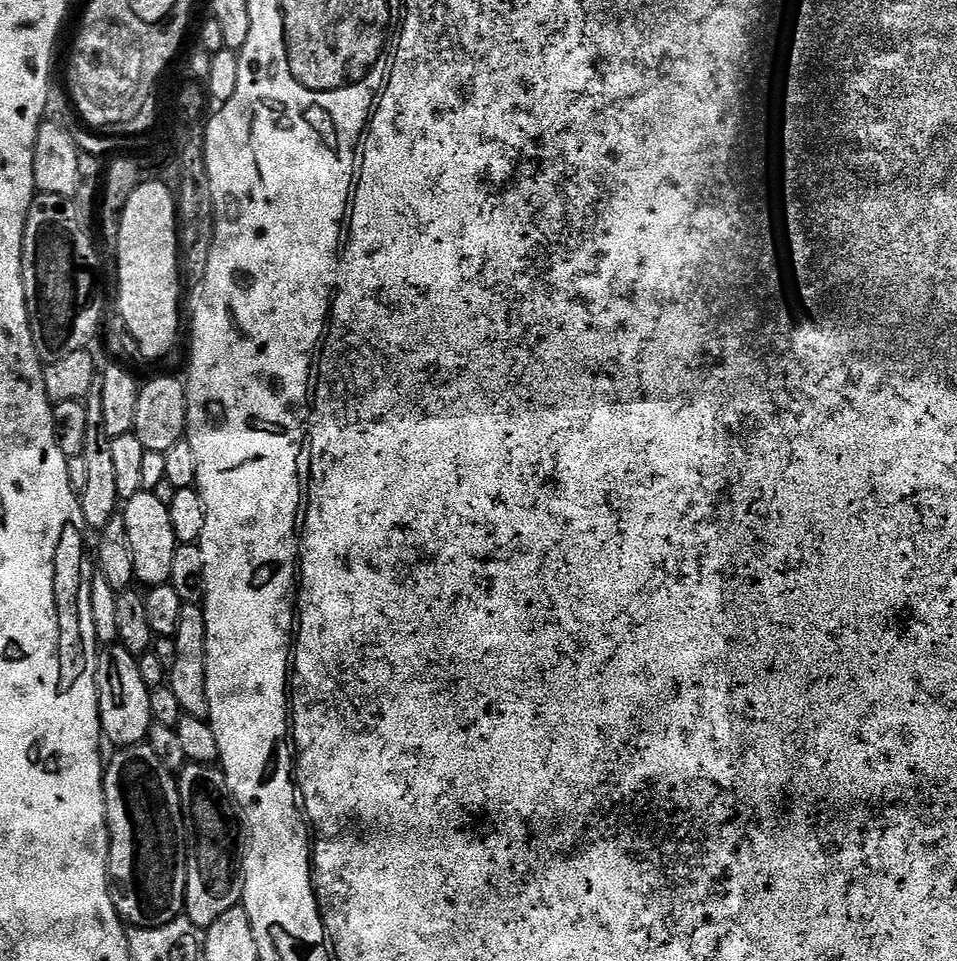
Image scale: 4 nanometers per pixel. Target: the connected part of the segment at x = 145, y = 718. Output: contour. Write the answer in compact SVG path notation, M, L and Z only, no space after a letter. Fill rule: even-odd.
M108 646L96 658L96 693L100 707L100 731L103 739L108 740L117 749L129 748L147 741L148 732L154 723L151 714L151 691L142 682L142 674L137 657L131 656L126 649L119 646Z

